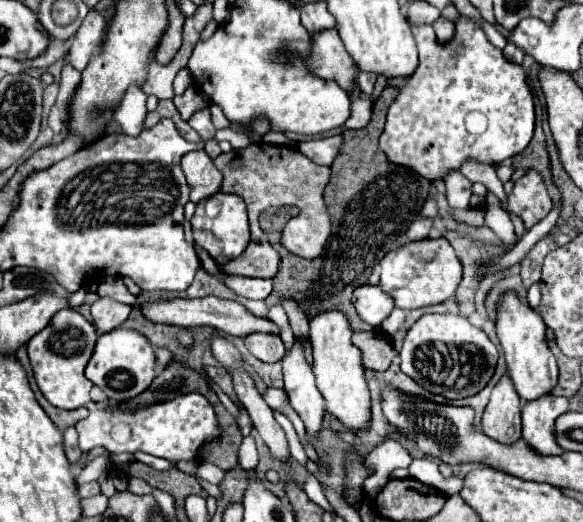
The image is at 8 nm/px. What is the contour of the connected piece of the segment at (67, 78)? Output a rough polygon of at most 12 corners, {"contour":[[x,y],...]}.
{"contour":[[65,61],[61,73],[61,89],[57,107],[61,111],[63,131],[55,141],[67,137],[67,113],[69,97],[77,89],[81,73]]}

